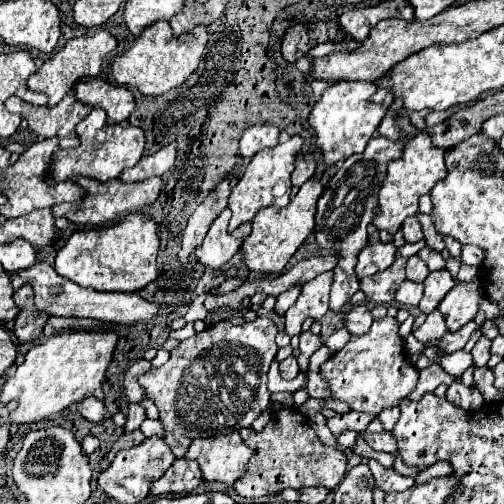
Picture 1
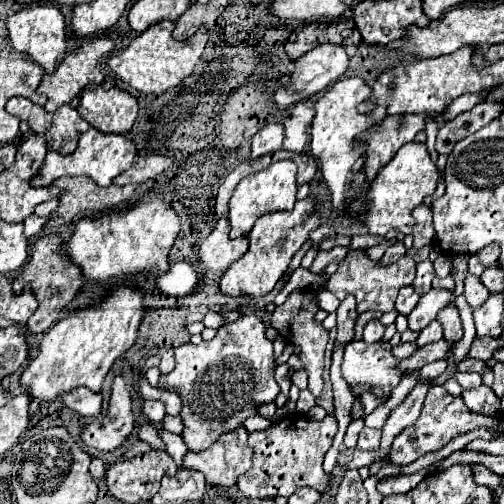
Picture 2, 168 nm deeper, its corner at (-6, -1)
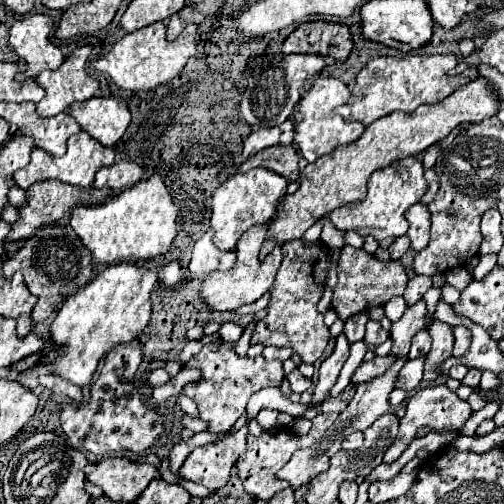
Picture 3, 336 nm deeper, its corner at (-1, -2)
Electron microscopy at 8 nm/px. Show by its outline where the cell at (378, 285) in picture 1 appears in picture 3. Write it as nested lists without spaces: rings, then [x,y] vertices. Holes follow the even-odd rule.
[[[353,246],[341,248],[337,276],[339,280],[337,286],[333,288],[331,308],[337,312],[341,320],[347,320],[359,312],[367,312],[373,306],[385,306],[393,296],[403,296],[403,290],[409,282],[407,270],[401,260],[381,262],[375,256],[367,254],[363,248],[353,248]]]

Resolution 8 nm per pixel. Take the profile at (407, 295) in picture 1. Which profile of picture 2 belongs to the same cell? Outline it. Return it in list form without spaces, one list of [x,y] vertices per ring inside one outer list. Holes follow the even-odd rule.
[[[404,287],[404,289],[400,289],[398,299],[396,299],[396,311],[398,311],[400,315],[408,315],[408,313],[416,307],[418,299],[420,299],[420,295],[418,295],[412,287]]]

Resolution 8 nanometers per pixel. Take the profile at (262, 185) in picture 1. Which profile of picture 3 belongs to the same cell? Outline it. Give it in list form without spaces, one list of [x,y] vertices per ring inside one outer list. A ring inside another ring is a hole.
[[[251,168],[249,172],[235,174],[227,182],[223,182],[215,190],[213,202],[211,202],[211,210],[213,210],[211,228],[215,230],[213,244],[219,250],[235,248],[237,240],[245,230],[249,230],[255,224],[267,222],[277,214],[277,206],[279,202],[283,202],[285,194],[287,194],[287,180],[267,168]]]

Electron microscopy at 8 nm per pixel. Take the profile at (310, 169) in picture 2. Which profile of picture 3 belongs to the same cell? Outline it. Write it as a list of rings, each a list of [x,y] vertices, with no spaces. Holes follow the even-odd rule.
[[[271,146],[267,150],[261,150],[259,154],[255,154],[253,158],[249,158],[239,172],[245,172],[249,168],[269,168],[277,174],[281,174],[283,178],[287,178],[287,182],[297,182],[301,178],[301,170],[299,170],[299,154],[293,146]]]

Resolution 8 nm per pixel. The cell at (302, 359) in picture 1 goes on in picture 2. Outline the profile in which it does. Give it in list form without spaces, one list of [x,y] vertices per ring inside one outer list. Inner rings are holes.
[[[310,287],[304,289],[294,289],[288,299],[274,309],[272,313],[272,327],[292,345],[298,345],[302,349],[302,363],[308,373],[308,389],[314,393],[314,397],[320,395],[322,391],[322,371],[324,371],[324,349],[328,343],[328,331],[314,319],[318,311],[318,299],[316,293]]]

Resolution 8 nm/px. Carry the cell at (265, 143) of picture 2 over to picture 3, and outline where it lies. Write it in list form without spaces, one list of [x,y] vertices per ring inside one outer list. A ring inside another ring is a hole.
[[[275,126],[275,128],[259,128],[259,130],[253,130],[253,132],[249,134],[249,138],[245,140],[243,156],[245,156],[245,158],[251,158],[251,156],[255,156],[259,150],[279,144],[279,136],[281,136],[281,130],[279,130],[277,126]]]

